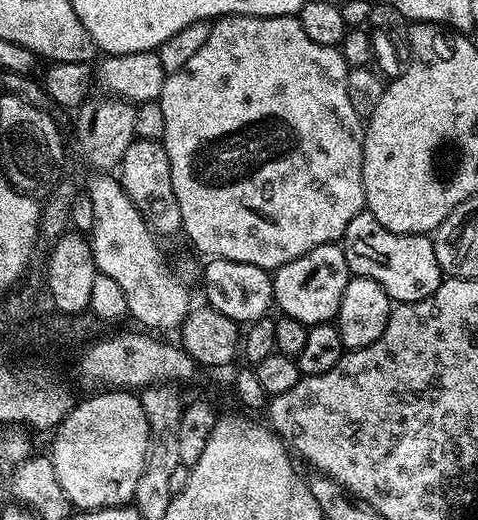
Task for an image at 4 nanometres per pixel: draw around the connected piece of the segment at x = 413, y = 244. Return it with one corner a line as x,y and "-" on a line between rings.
360,211
351,217
343,240
345,256
354,276
375,281
389,294
394,304
423,301
439,289
443,272
435,257
432,238
424,235
400,235
375,221
370,211

